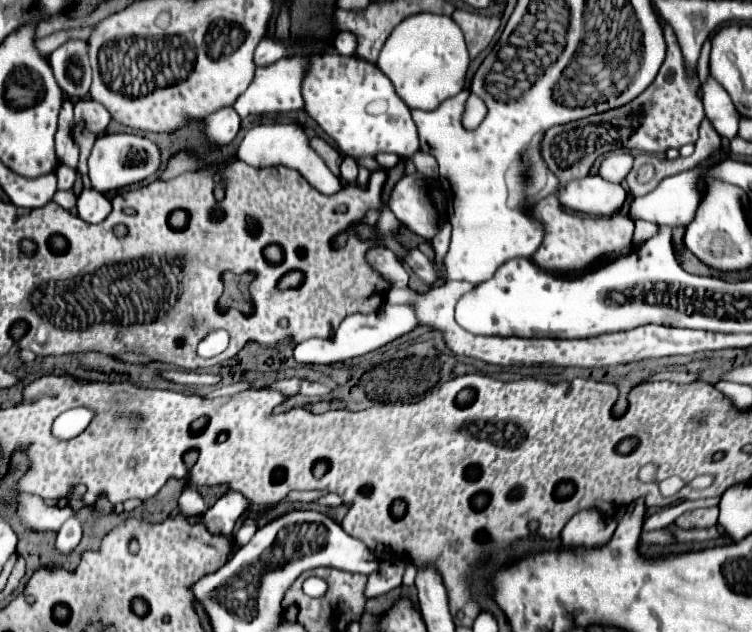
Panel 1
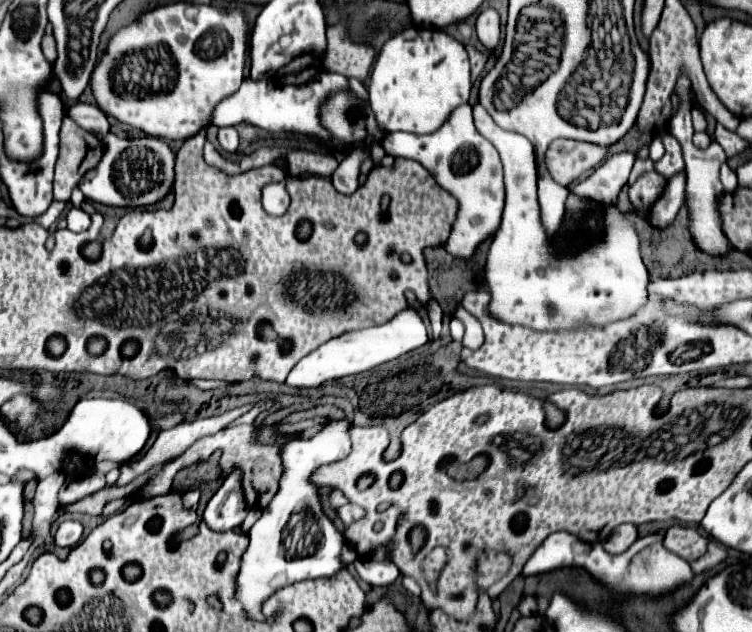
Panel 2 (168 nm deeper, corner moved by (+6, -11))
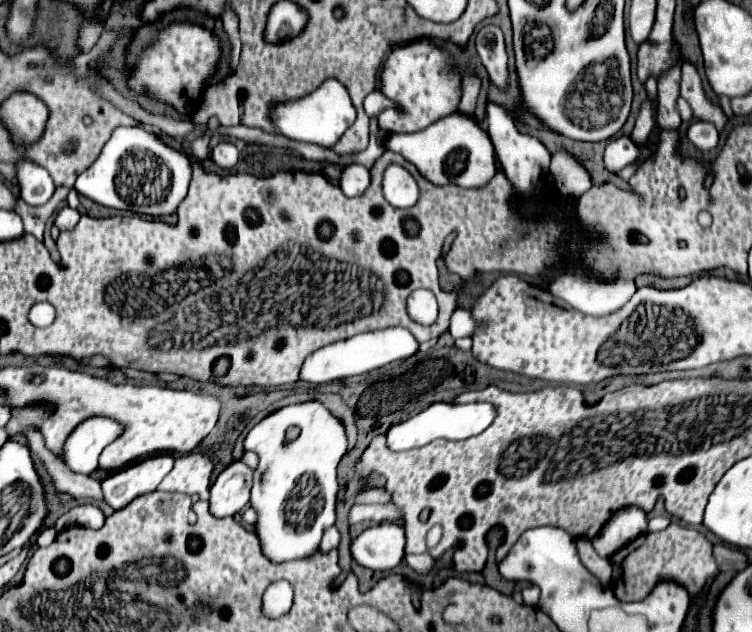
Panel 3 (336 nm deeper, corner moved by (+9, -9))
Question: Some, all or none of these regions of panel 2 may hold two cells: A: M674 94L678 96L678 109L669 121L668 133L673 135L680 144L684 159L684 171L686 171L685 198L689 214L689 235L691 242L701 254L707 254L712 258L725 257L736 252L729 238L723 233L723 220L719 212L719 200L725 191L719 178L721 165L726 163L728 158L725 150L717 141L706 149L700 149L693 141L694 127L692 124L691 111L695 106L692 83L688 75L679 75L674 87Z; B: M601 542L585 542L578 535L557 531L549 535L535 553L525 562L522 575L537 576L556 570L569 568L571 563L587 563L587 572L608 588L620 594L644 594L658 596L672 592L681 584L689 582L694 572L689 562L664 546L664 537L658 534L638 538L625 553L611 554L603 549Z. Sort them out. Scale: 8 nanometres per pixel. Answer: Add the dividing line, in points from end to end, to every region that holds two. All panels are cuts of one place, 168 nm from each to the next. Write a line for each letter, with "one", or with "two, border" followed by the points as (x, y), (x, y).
A: one
B: one

